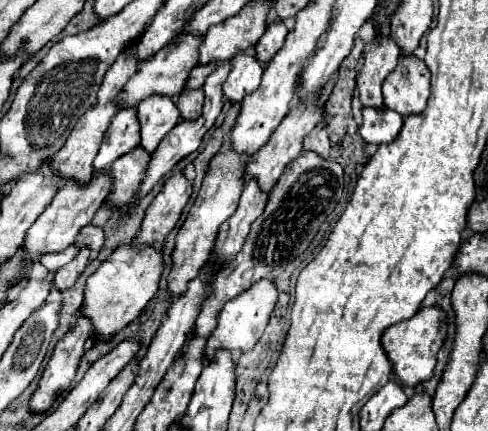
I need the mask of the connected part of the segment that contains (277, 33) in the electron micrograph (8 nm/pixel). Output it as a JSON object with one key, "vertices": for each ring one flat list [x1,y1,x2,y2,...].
{"vertices":[[284,22,280,24,270,24,264,32,264,36,256,42,256,58,266,66,274,56,276,52,284,46,284,40,286,40,286,34,288,34,288,28]]}

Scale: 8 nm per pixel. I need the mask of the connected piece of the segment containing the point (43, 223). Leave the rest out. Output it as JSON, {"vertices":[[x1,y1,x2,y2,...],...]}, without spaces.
{"vertices":[[102,170,100,174,94,172,92,180,88,182,88,186,76,186,76,182,64,182,64,186,58,188,56,196,52,198,52,202,48,204,48,208,38,216,38,220,32,224,32,228,26,234,24,246,30,252,28,254,28,262,36,262,40,260,42,254,48,252,58,252,68,248,70,244,74,244,76,234,92,222,94,214,102,208,102,204,108,198,108,190,112,190,112,178,108,178,108,172]]}

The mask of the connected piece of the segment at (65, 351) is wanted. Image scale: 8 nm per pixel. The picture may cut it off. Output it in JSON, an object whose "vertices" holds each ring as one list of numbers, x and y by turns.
{"vertices":[[78,314,76,324,56,342,50,362,40,378,38,390,30,398,30,406,34,412,48,410,54,404,54,400,64,390,70,388,78,362,84,354,84,344,92,334,94,334,92,320]]}

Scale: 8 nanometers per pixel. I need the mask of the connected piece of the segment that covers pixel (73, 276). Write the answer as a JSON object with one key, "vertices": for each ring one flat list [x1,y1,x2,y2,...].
{"vertices":[[80,248,78,254,76,254,76,258,74,258,70,264,62,266,62,268,56,272,56,278,54,278,56,288,58,288,58,290,68,290,68,288,72,288,74,282,78,280,78,276,84,272,88,260,90,260,90,248]]}

